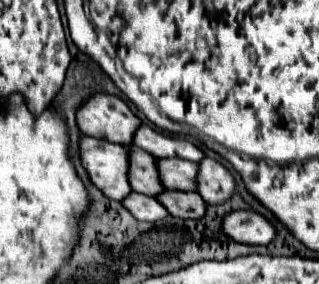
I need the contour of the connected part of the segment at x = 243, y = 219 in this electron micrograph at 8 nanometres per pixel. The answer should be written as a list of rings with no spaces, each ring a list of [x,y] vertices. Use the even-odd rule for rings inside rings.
[[[231,211],[223,217],[223,233],[237,243],[267,245],[275,237],[273,225],[253,211]]]

